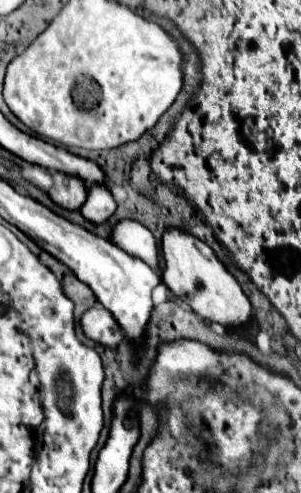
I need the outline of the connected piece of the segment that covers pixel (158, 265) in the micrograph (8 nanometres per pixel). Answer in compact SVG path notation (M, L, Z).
M124 218L112 228L112 244L124 250L126 254L140 258L146 262L154 272L162 272L162 262L160 262L160 252L158 252L158 242L154 234L138 220Z

